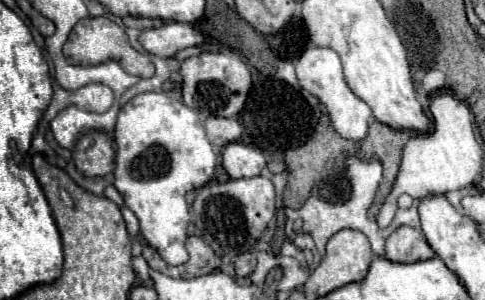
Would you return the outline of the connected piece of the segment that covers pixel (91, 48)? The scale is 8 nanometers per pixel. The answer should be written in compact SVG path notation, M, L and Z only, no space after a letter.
M105 16L99 18L83 18L75 24L75 30L71 30L65 46L63 46L63 54L67 58L67 62L77 64L77 66L95 66L99 62L109 62L115 60L123 66L123 70L127 70L127 74L139 76L139 78L151 78L155 74L155 66L149 58L149 54L141 54L137 52L129 40L127 34L121 26L117 26L115 22L111 22Z

